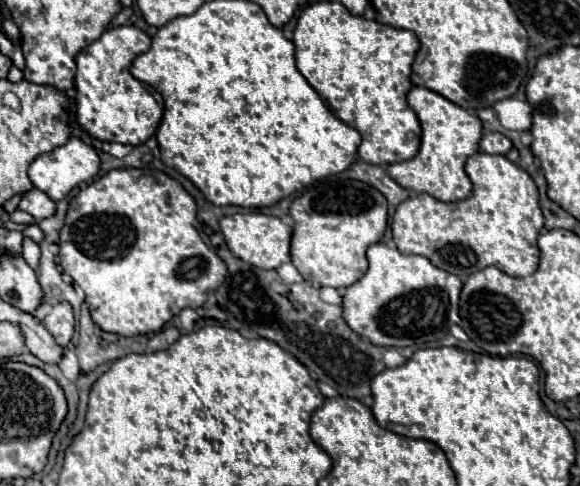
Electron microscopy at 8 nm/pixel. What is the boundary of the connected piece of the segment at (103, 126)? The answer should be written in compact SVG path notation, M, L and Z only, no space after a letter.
M133 24L105 30L95 42L83 48L75 62L75 104L77 124L93 138L103 142L119 142L139 146L151 138L163 116L163 98L151 86L135 80L129 72L133 58L147 52L151 38Z

